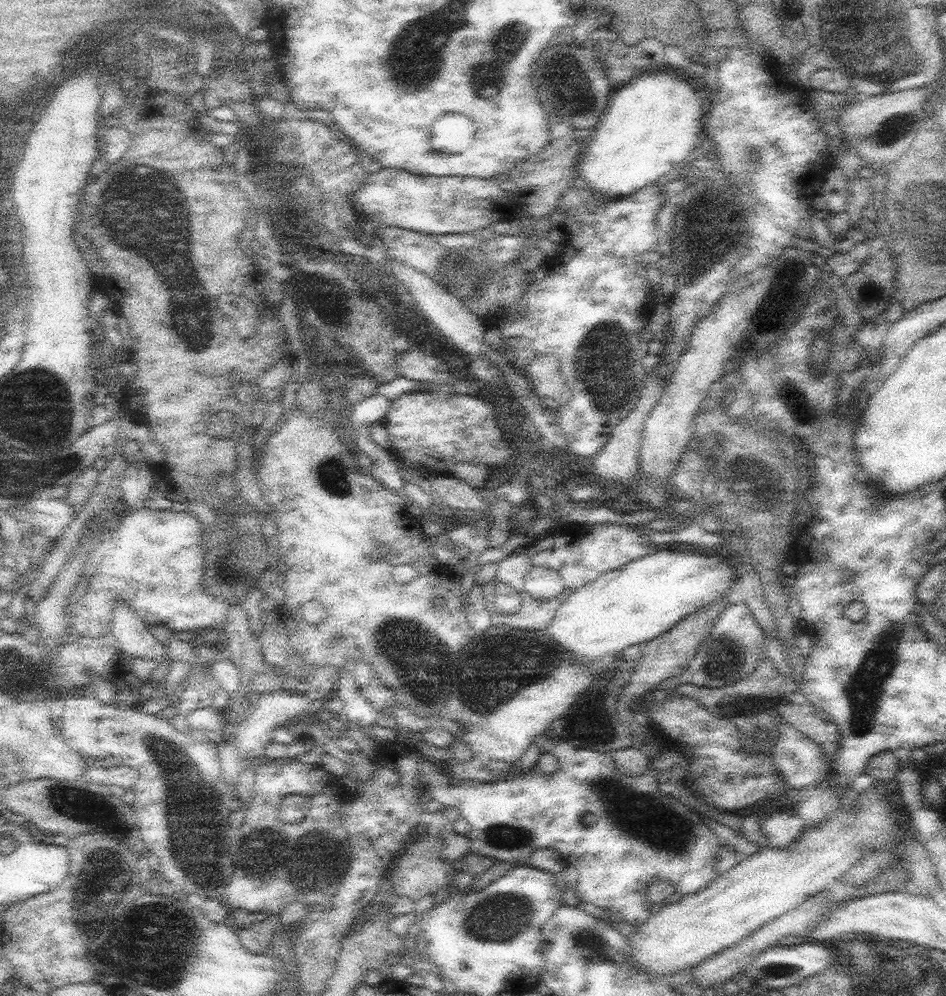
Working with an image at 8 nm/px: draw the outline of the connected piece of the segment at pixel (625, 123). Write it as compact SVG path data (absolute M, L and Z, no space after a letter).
M675 68L657 70L657 72L645 72L645 74L637 76L637 78L633 78L631 82L627 82L627 84L623 84L619 90L615 90L615 94L613 94L613 98L611 98L611 104L609 104L609 108L605 110L601 122L595 126L593 134L587 136L587 140L585 140L587 146L585 146L585 152L581 154L581 162L579 162L579 166L577 166L577 178L585 180L585 182L591 186L591 188L585 188L585 190L589 190L593 196L605 198L607 202L609 202L609 200L615 202L615 200L619 200L619 198L623 198L623 196L627 196L627 194L629 194L629 196L637 194L637 190L643 190L647 184L651 184L651 182L657 180L659 176L671 172L673 168L679 168L679 166L687 160L687 156L697 148L697 142L699 142L699 138L701 138L701 134L703 134L703 122L705 122L705 118L707 118L707 110L709 110L709 104L705 104L705 100L697 98L693 86L691 86L689 82L681 80L681 76L675 74Z

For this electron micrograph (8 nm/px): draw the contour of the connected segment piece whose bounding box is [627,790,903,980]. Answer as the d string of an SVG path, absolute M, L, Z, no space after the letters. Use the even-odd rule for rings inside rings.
M865 790L853 812L839 814L837 810L837 818L805 828L801 838L789 848L761 848L761 852L749 858L739 858L737 866L715 878L701 892L685 896L675 904L667 902L627 938L631 966L645 970L649 976L671 980L673 972L689 970L713 954L735 946L773 918L795 910L817 892L823 892L847 874L861 860L861 854L897 852L903 838L897 834L897 814L889 810L891 802L887 800L877 790Z

